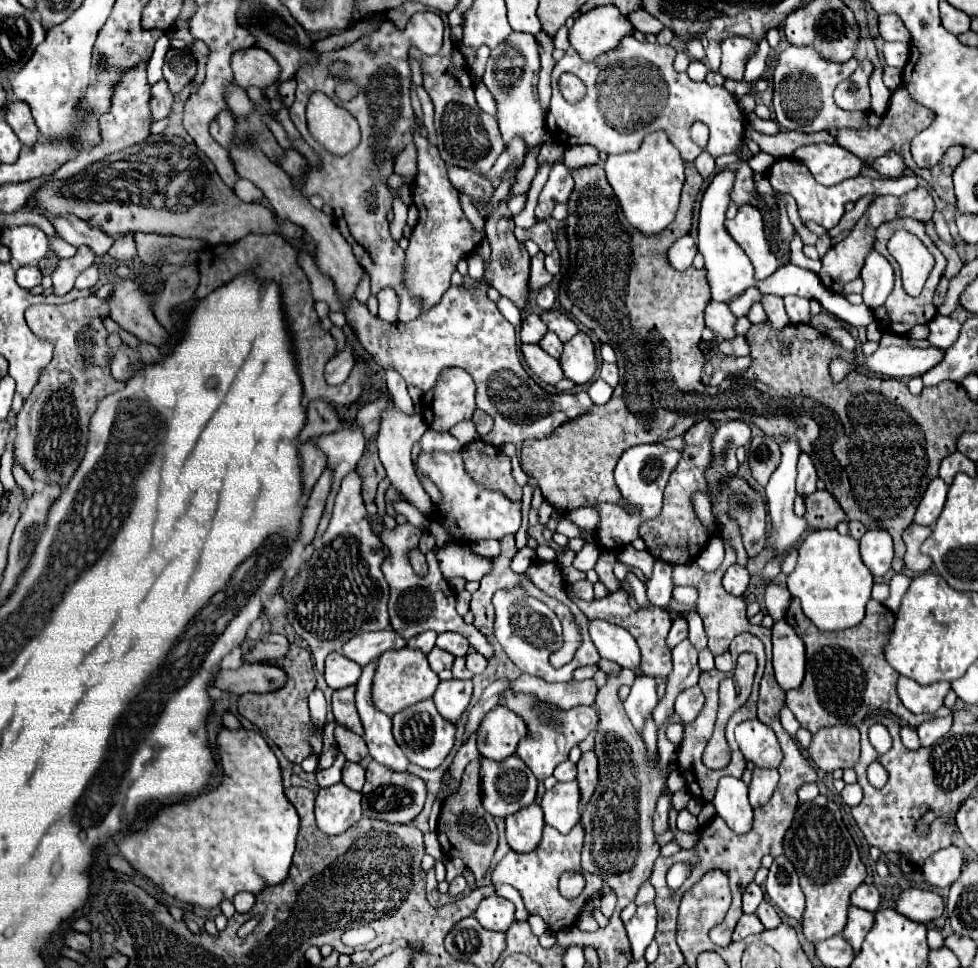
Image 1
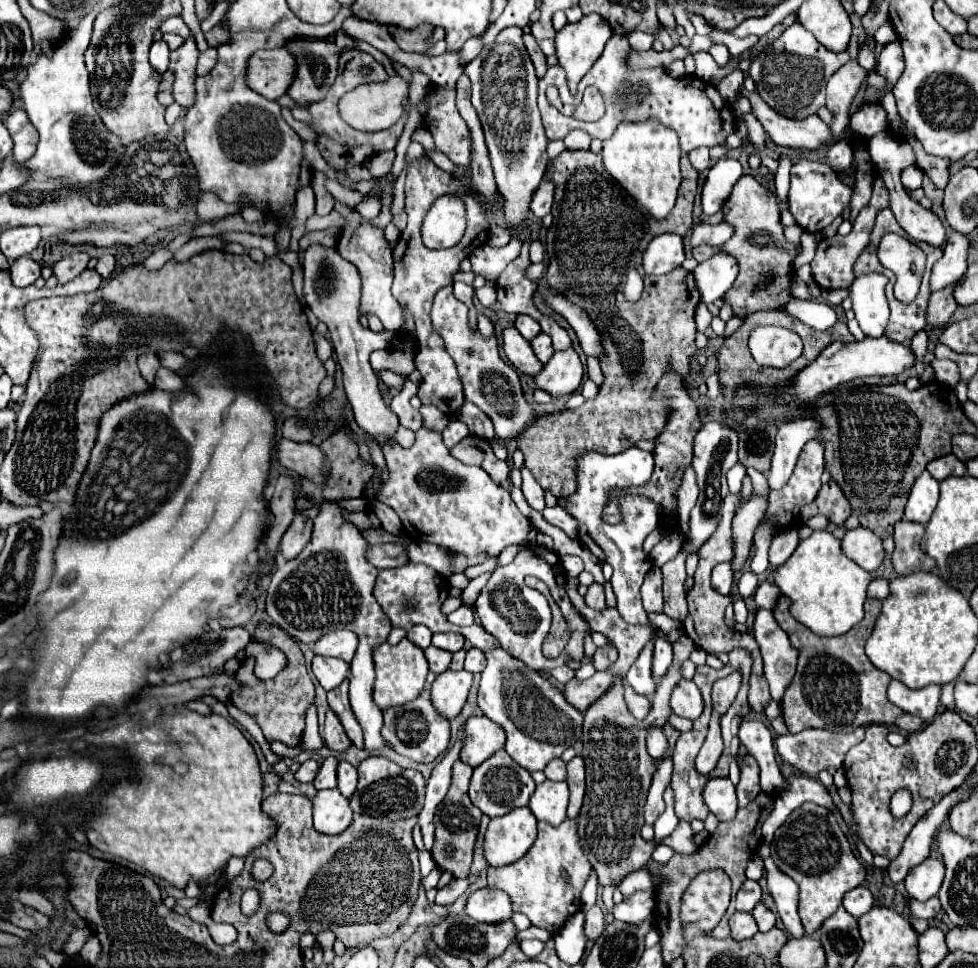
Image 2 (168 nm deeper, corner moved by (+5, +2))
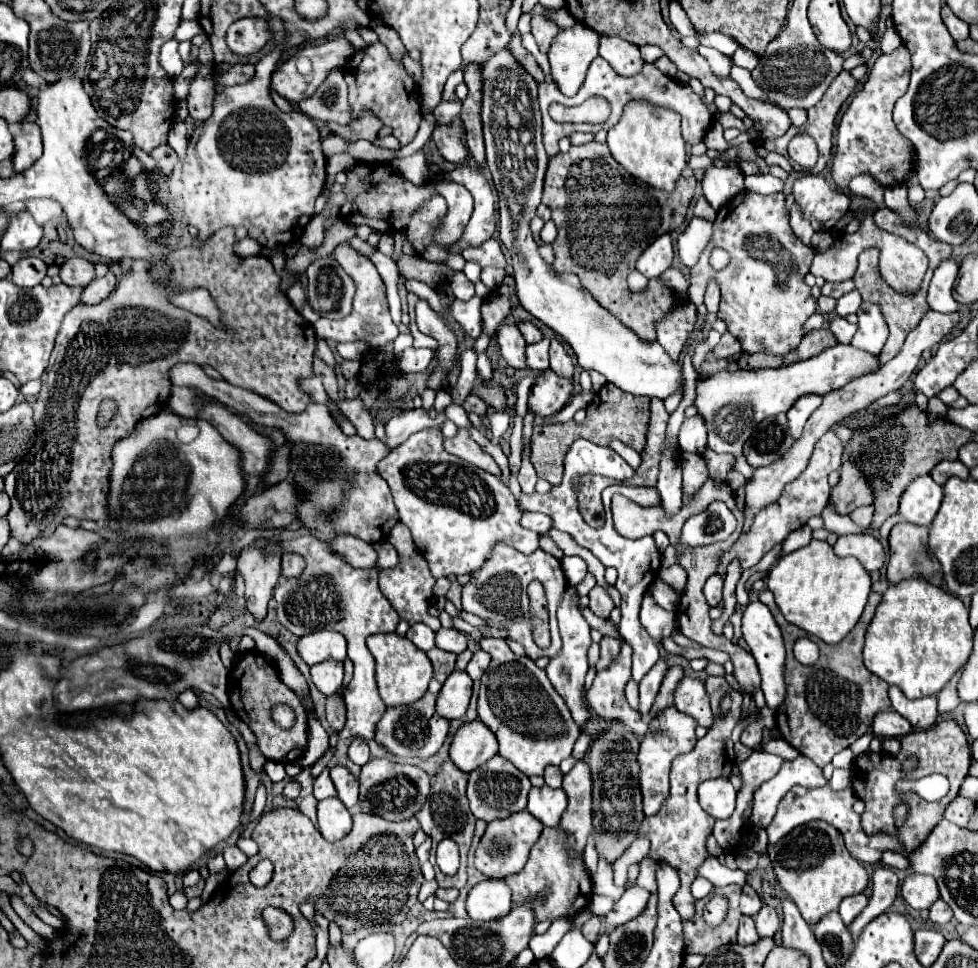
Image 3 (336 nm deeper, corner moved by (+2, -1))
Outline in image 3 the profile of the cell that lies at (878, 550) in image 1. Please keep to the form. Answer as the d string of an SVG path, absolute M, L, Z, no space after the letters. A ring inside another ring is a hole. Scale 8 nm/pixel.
M870 533L838 537L838 541L834 545L834 553L838 557L850 557L850 555L856 557L868 573L878 571L886 561L886 553L884 553L882 543Z

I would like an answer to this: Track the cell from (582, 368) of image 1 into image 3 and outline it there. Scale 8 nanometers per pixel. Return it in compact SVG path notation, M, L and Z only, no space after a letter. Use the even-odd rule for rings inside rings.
M546 369L538 373L532 389L530 389L530 399L528 407L542 417L558 413L572 397L574 393L574 383L572 379L566 381L566 377L558 377L552 369Z

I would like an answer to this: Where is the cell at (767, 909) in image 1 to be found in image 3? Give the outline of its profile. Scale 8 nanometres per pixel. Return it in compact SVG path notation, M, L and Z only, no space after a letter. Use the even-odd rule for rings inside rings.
M764 905L760 909L760 913L754 917L754 921L756 921L756 929L758 929L760 937L774 937L774 933L780 927L778 913L772 907L768 907L768 905Z

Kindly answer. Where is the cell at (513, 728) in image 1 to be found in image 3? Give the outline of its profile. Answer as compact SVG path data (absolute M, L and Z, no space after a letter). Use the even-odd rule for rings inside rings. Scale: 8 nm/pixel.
M478 719L462 725L454 735L450 747L450 759L464 773L472 773L488 759L492 759L496 753L498 753L496 737Z

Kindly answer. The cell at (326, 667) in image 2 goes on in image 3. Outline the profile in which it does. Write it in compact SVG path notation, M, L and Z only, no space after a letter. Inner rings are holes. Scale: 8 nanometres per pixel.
M322 661L310 669L314 685L324 693L324 695L334 695L342 687L342 677L344 677L344 665L340 661Z

